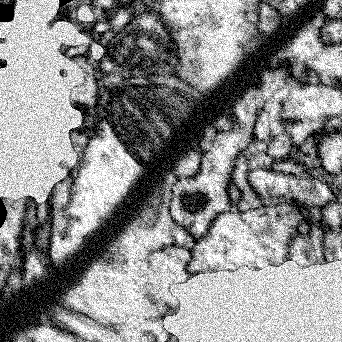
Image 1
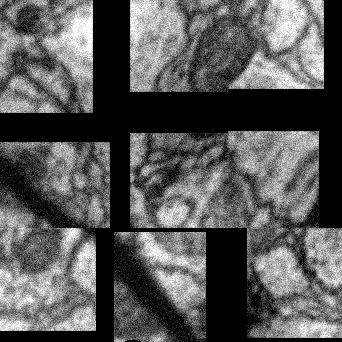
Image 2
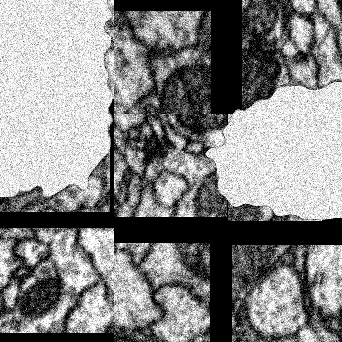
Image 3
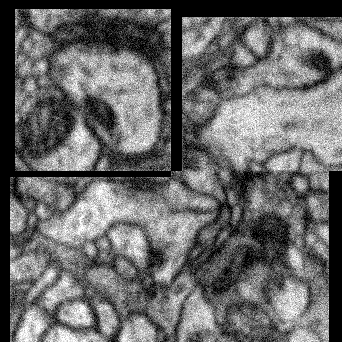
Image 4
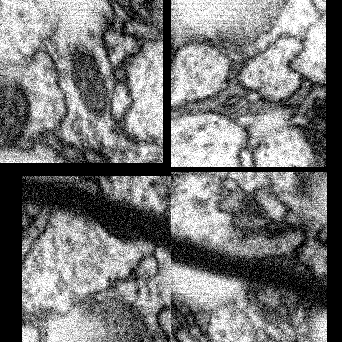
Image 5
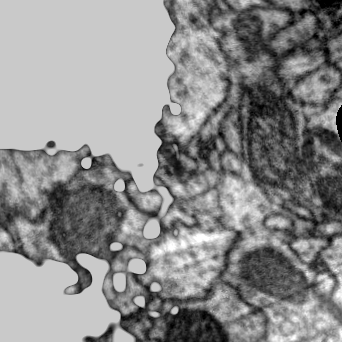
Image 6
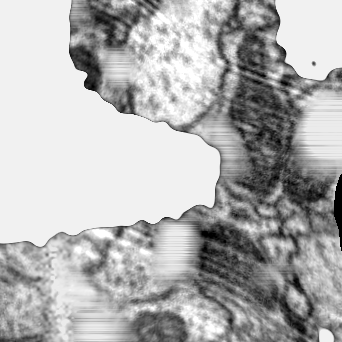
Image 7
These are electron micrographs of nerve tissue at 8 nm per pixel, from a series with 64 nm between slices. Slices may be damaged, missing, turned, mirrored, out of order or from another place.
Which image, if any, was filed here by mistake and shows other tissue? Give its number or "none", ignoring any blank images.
4

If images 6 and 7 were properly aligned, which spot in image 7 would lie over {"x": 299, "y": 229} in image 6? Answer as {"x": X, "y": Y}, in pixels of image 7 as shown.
{"x": 262, "y": 226}

